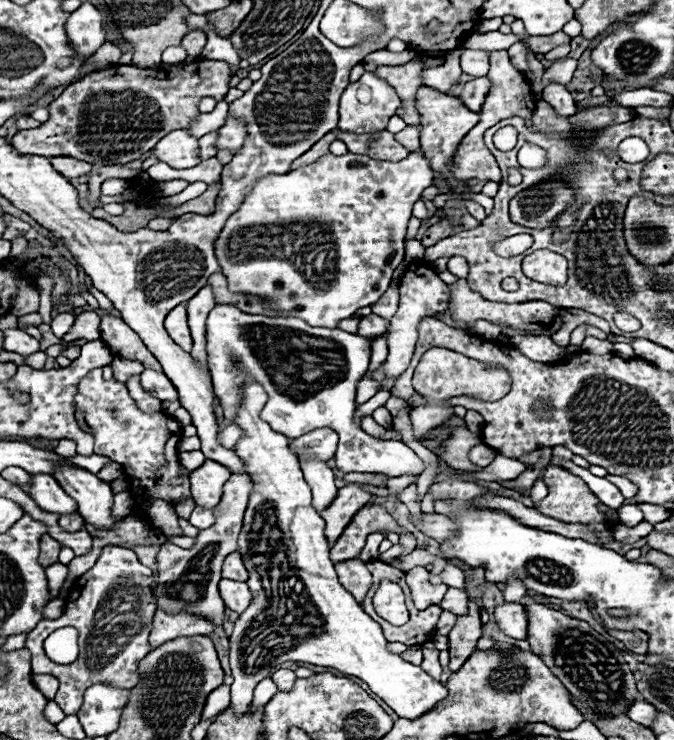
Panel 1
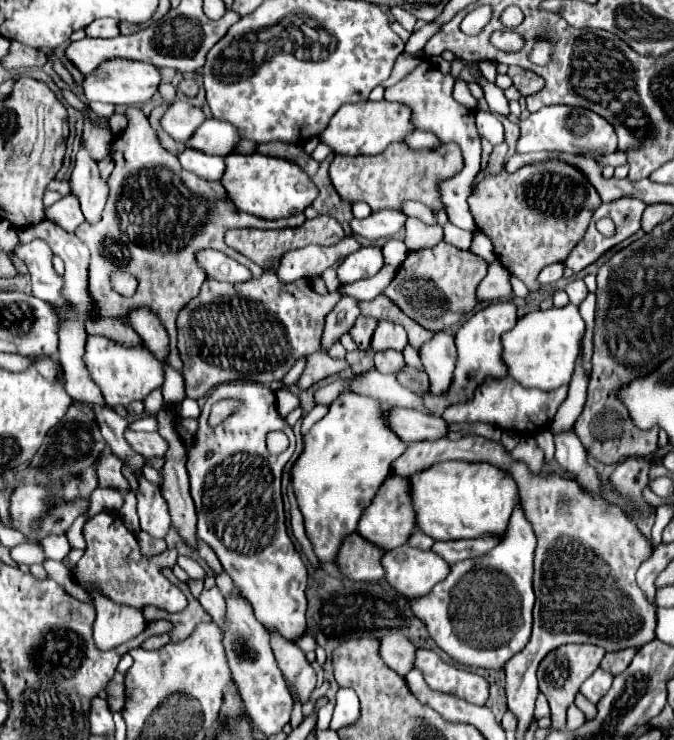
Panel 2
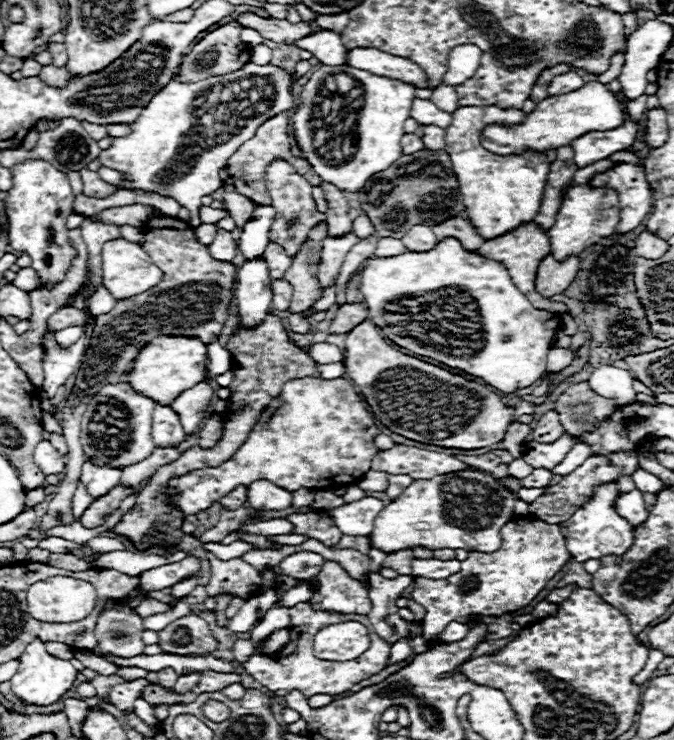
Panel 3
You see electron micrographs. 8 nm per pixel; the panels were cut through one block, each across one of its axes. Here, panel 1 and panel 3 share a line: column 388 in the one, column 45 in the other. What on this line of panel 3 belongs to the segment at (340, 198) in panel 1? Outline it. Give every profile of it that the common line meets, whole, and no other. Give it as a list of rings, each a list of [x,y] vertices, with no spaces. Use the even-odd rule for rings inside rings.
[[[26,160],[12,170],[12,190],[8,192],[6,214],[10,218],[10,246],[14,252],[26,252],[32,258],[32,268],[38,272],[42,286],[52,286],[62,280],[76,250],[68,242],[66,218],[72,214],[74,194],[68,176],[44,160]]]

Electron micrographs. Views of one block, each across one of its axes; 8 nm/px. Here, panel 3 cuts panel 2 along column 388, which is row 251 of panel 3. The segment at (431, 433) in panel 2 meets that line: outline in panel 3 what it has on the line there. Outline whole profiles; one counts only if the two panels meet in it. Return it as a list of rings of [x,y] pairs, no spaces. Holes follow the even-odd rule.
[[[422,224],[412,226],[412,228],[406,232],[406,236],[402,238],[402,242],[404,242],[404,246],[406,246],[408,250],[412,250],[412,252],[426,252],[426,250],[430,250],[430,248],[434,248],[434,246],[438,244],[432,228],[422,226]]]

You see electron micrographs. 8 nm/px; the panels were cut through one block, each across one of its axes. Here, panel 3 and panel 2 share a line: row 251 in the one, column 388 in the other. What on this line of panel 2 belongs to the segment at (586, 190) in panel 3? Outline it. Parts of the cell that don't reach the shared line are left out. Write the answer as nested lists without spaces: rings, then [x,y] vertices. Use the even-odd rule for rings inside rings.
[[[398,546],[382,556],[386,582],[404,598],[422,598],[448,574],[448,564],[430,550]]]

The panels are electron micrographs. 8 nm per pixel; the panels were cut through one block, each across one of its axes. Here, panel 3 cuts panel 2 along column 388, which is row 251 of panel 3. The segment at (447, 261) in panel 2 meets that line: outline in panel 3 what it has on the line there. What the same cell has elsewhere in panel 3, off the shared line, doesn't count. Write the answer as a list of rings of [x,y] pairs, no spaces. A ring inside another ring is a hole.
[[[276,160],[268,166],[266,170],[266,184],[272,196],[272,206],[276,208],[276,220],[270,226],[270,242],[282,246],[286,250],[288,256],[296,256],[298,250],[302,248],[302,244],[308,240],[308,232],[316,226],[326,222],[326,216],[322,212],[316,210],[316,204],[312,200],[312,186],[304,180],[304,176],[296,174],[296,170],[284,162],[284,160]]]

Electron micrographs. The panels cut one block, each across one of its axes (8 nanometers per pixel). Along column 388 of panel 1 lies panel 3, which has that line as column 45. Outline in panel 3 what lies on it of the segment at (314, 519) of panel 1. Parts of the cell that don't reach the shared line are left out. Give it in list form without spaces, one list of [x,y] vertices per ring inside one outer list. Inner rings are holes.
[[[34,640],[26,646],[26,650],[20,658],[18,672],[12,676],[10,682],[12,682],[12,692],[18,700],[24,700],[28,704],[38,704],[38,706],[50,706],[50,704],[58,702],[74,686],[78,674],[80,672],[70,662],[50,656],[44,650],[44,642]]]

